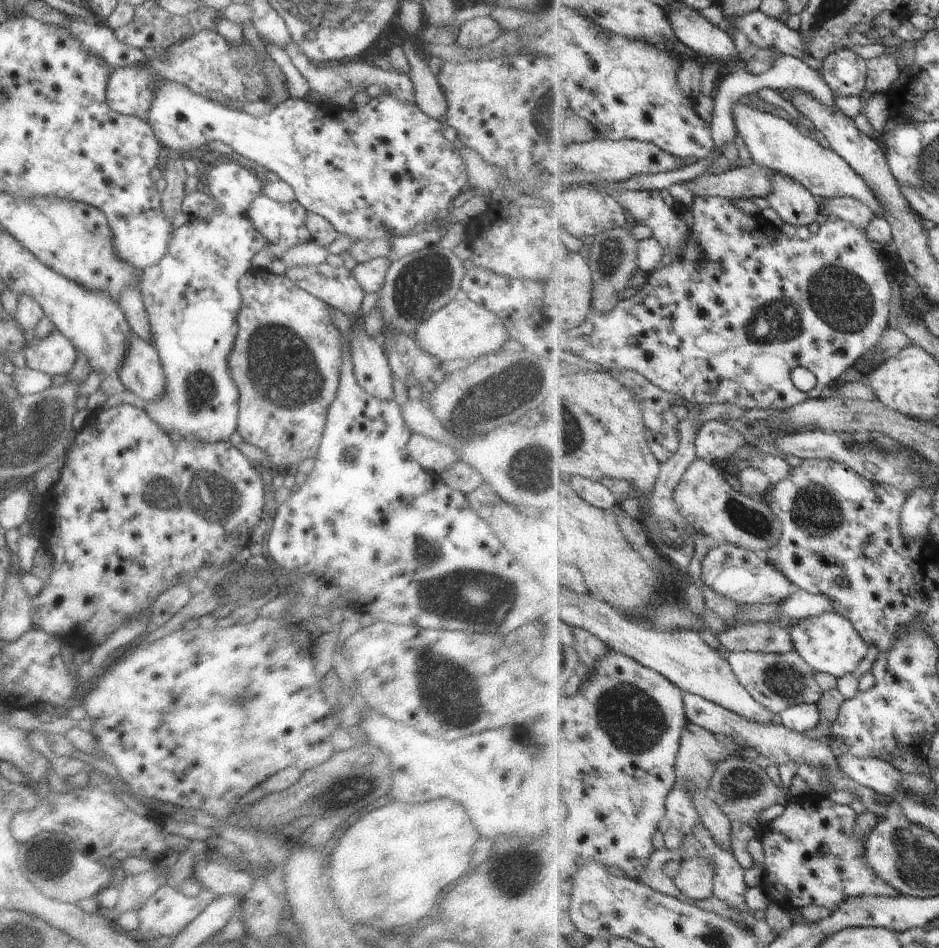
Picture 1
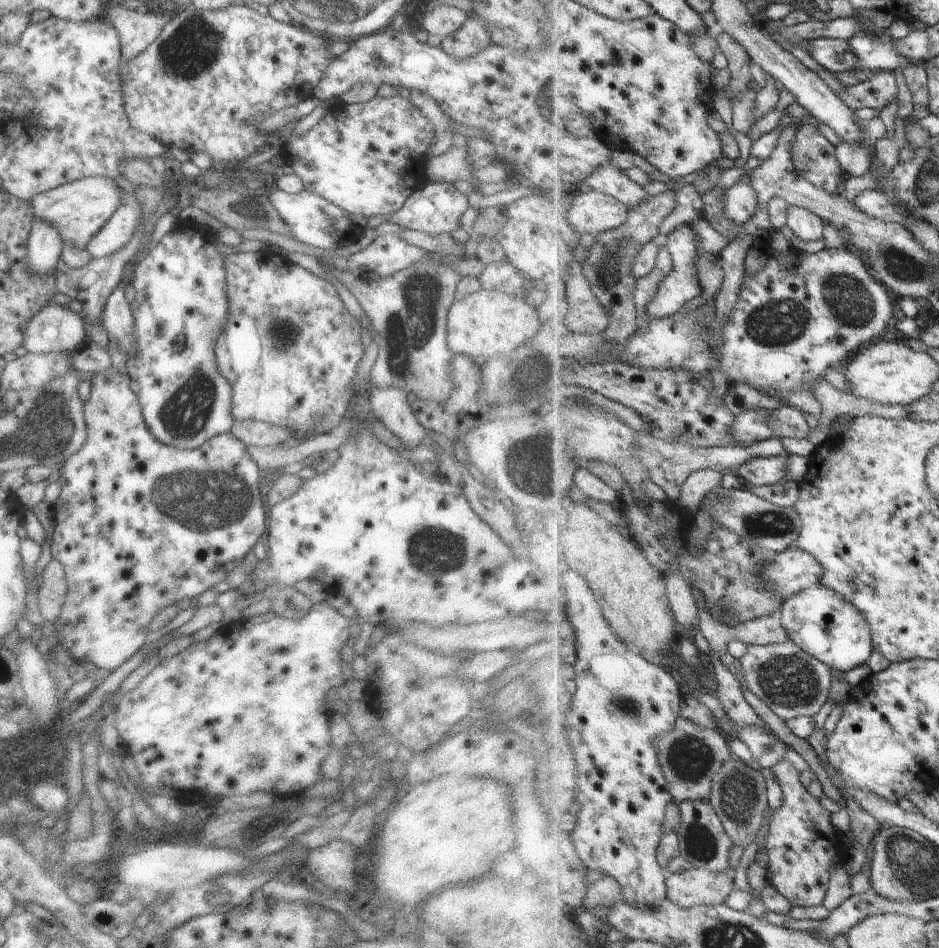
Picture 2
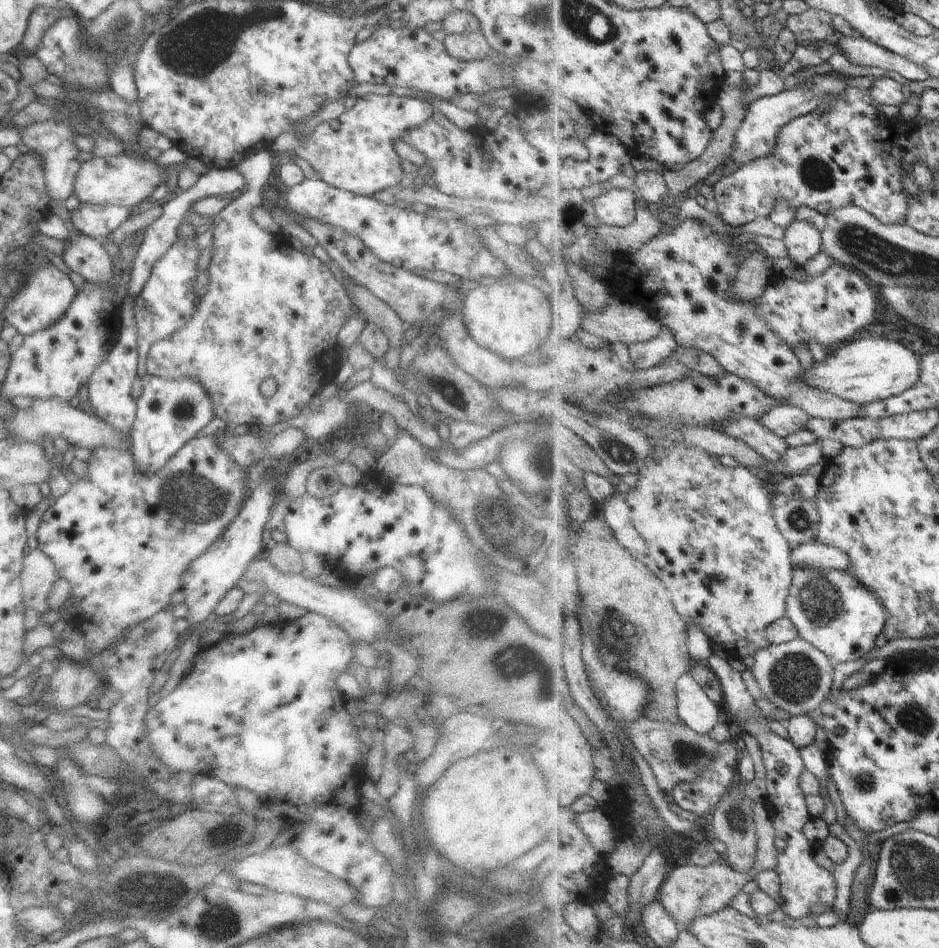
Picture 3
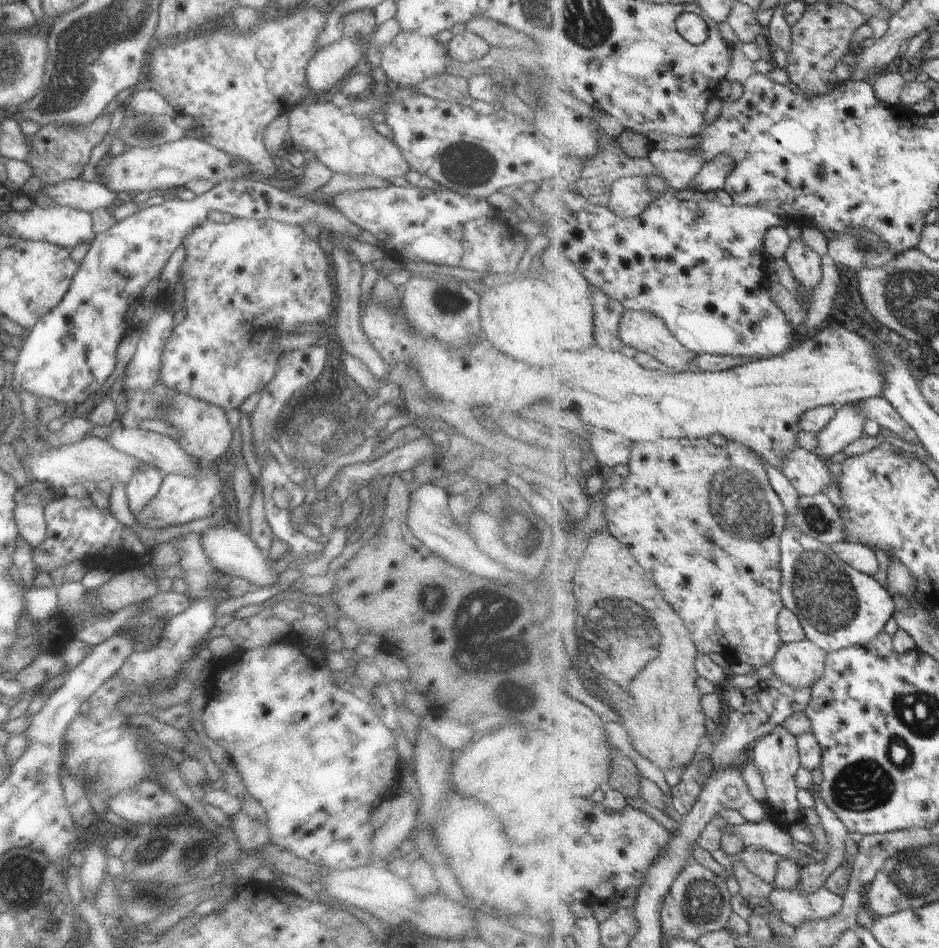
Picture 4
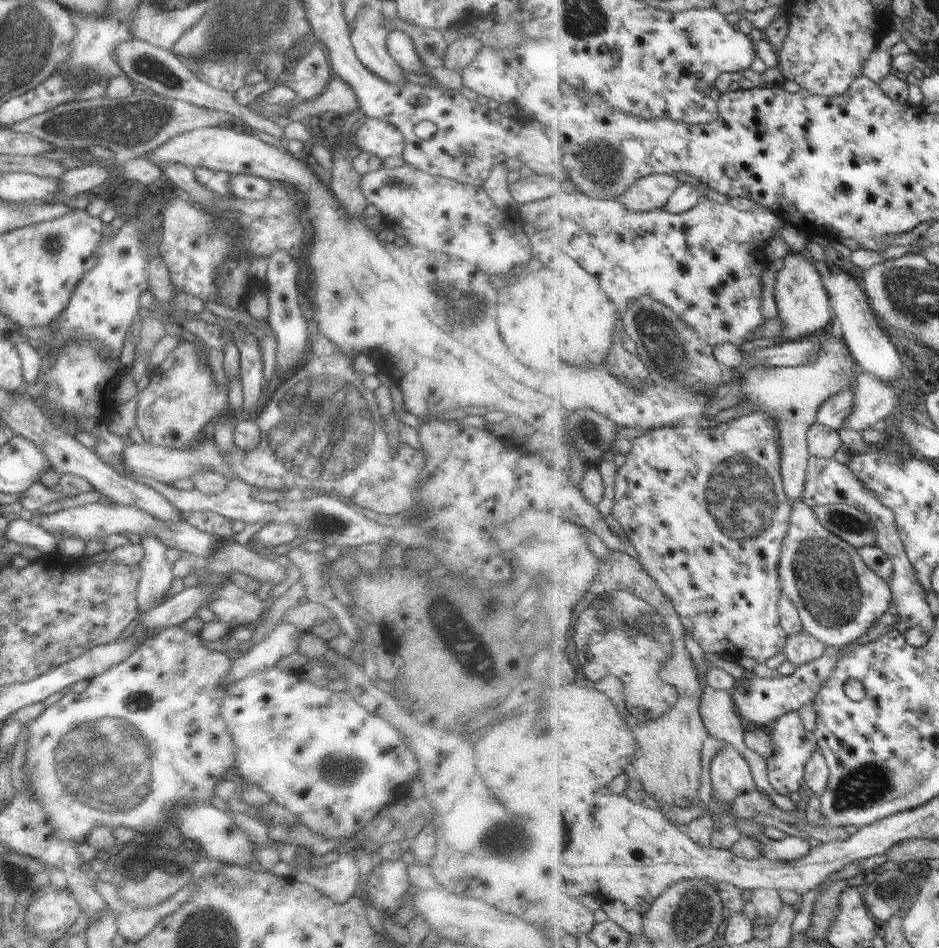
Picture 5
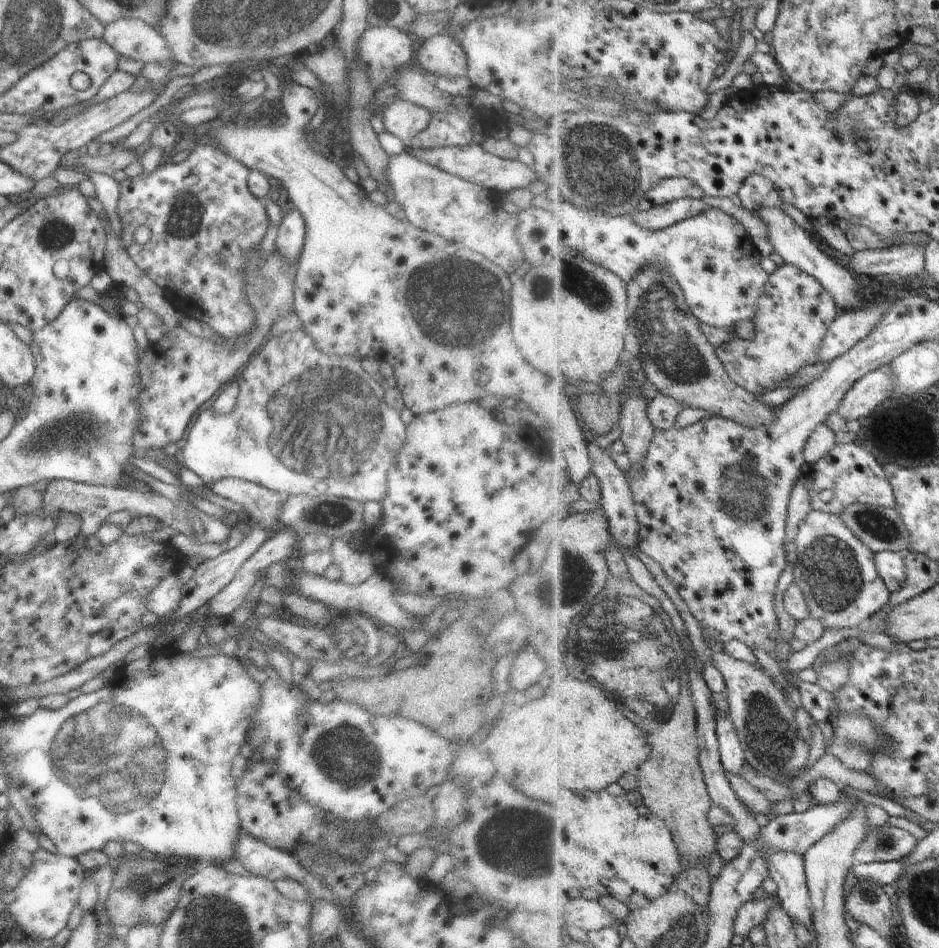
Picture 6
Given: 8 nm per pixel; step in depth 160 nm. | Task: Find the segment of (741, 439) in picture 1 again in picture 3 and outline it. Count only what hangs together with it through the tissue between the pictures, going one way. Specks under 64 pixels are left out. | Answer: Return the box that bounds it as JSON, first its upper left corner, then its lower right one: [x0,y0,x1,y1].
[759,405,812,438]

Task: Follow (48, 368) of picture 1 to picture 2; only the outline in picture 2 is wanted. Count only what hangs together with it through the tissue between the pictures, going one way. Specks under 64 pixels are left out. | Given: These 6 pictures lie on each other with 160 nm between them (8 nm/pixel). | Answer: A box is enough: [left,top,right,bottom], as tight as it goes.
[22,304,84,354]

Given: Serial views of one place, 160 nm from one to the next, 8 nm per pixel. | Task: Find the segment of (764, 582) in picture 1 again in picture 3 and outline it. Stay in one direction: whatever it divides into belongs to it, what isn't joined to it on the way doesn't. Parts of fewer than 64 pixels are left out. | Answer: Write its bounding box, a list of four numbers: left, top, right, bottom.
[792,540,852,571]

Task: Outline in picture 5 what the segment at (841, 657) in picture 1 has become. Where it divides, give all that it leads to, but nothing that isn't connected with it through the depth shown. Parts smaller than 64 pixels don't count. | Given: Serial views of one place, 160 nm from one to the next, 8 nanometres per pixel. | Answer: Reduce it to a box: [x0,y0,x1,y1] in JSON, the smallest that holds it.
[779,500,894,647]

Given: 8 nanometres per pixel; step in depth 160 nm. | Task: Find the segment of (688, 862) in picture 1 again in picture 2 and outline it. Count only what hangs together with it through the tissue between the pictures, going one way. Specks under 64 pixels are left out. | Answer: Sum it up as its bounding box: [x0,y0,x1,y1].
[666,866,737,909]

